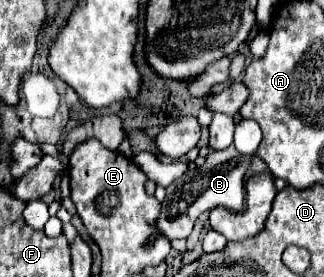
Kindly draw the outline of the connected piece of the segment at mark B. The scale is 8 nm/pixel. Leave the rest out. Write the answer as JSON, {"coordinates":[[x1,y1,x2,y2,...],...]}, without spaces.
{"coordinates":[[235,146,227,150,211,150,207,154,207,160,201,168,187,170,175,184,167,188,167,198,163,200,163,210,157,220,157,228,169,238,187,238,193,230,195,220,201,214,211,212,211,208,223,206,233,212,241,212,245,204,245,180,251,168,253,156,251,154,241,154]]}

